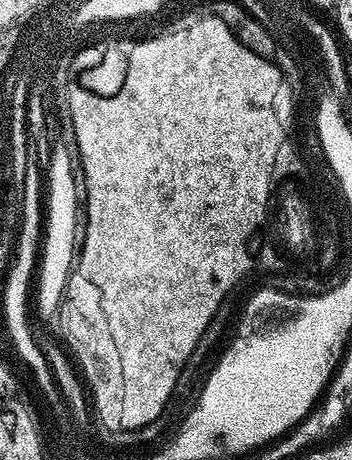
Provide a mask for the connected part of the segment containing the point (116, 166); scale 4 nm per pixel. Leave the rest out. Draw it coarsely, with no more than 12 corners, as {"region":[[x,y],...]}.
{"region":[[218,19],[71,80],[107,321],[57,327],[158,414],[247,265],[278,66]]}

